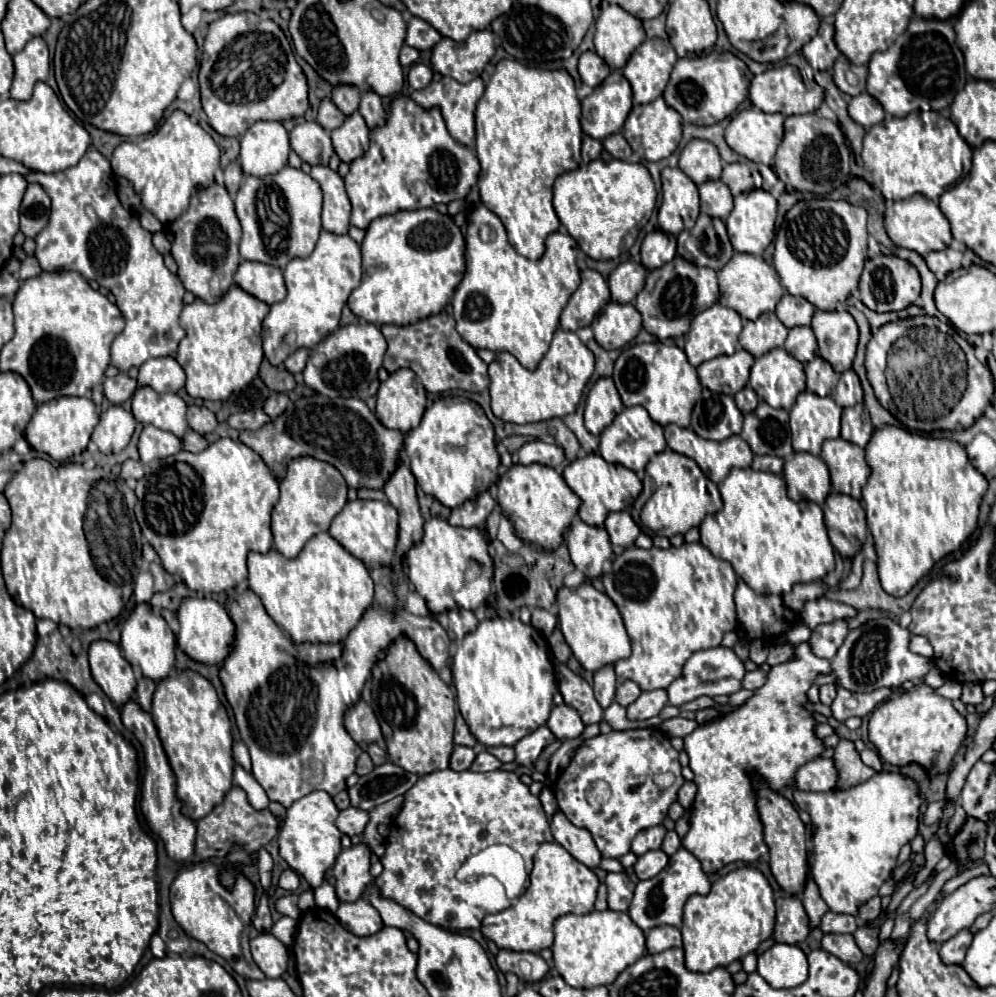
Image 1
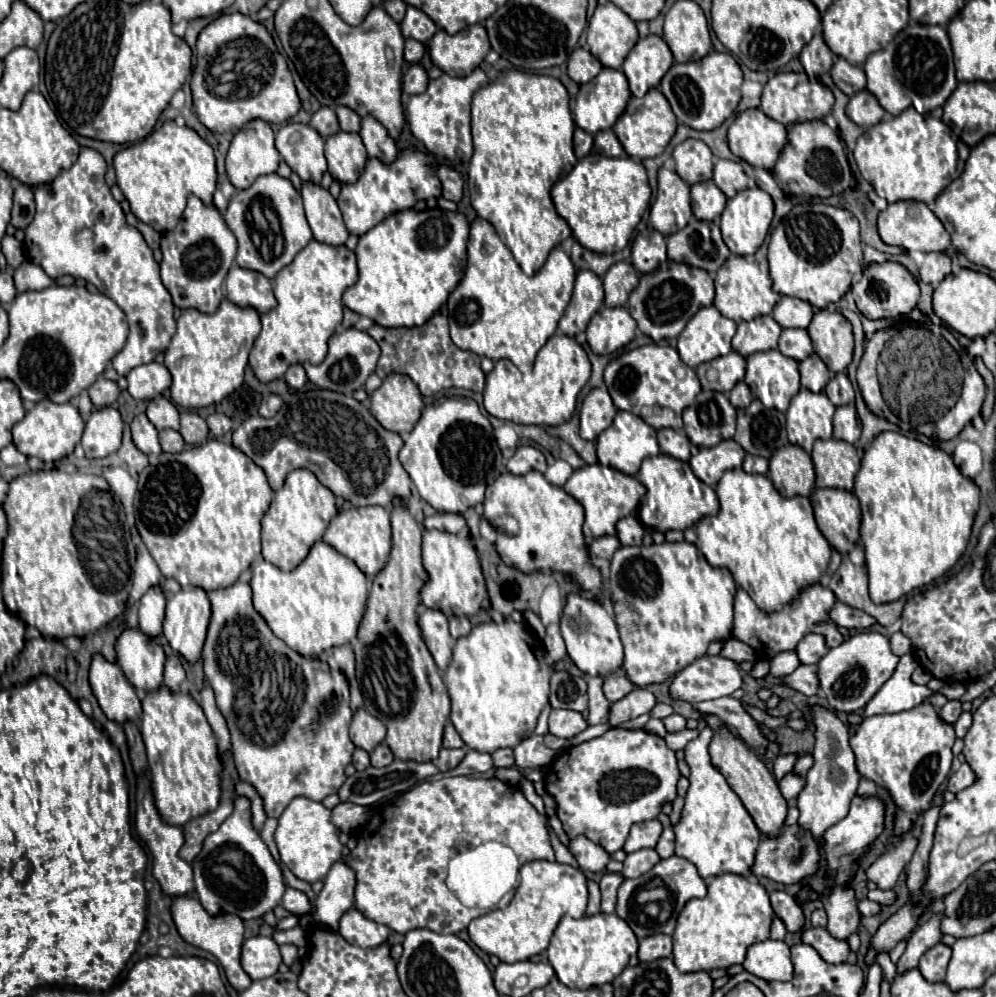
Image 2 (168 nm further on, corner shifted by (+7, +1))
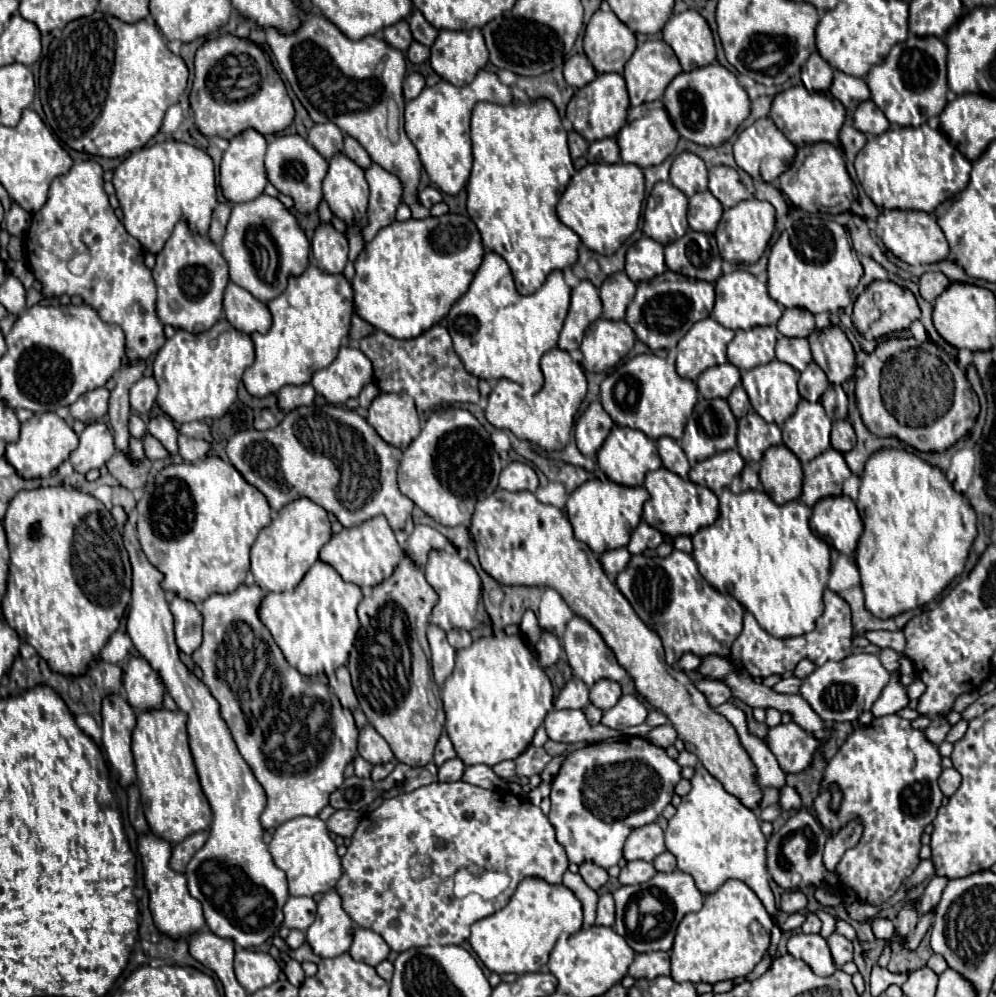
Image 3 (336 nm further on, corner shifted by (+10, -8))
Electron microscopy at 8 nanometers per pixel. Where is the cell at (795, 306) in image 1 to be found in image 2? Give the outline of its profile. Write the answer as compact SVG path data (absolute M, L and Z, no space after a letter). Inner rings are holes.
M782 296L778 304L774 306L772 318L782 328L806 328L812 320L812 314L814 314L814 308L808 302L796 300L790 296Z

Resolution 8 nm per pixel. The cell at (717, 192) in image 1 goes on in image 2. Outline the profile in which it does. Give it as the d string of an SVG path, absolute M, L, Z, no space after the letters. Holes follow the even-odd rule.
M712 180L692 186L692 212L698 220L718 222L724 206L726 196L720 192L720 188L716 188L716 184L712 184Z

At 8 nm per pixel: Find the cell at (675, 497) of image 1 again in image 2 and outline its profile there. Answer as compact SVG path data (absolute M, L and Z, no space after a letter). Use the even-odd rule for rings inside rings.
M666 454L650 456L648 460L642 462L638 480L646 488L644 500L640 500L640 506L638 506L638 518L644 526L652 530L658 530L658 532L686 530L688 526L694 526L700 518L712 516L718 512L716 492L712 492L710 486L700 482L692 474L690 464L684 464L682 460L676 460Z

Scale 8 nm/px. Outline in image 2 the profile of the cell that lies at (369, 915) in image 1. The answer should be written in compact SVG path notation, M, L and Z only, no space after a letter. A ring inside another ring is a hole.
M352 908L340 918L340 928L338 932L354 946L360 948L374 948L380 946L390 930L384 924L376 924L374 920L368 920L360 910Z

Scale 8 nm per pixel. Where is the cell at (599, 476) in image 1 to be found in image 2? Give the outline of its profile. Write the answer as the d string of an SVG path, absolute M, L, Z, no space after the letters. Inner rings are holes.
M598 462L574 470L574 474L564 484L564 490L584 506L584 536L588 542L604 534L614 534L614 524L620 518L636 512L640 498L646 494L644 486L634 476L616 468L606 468Z

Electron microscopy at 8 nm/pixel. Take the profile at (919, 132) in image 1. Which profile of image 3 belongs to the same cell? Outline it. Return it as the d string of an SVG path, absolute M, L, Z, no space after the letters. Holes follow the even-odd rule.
M924 123L919 127L893 127L883 135L869 137L855 159L855 169L863 191L879 209L933 213L939 203L965 189L971 163L942 131Z

